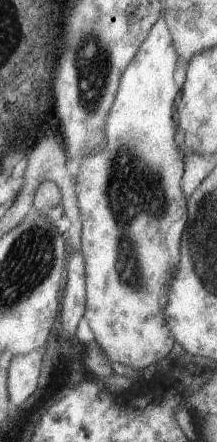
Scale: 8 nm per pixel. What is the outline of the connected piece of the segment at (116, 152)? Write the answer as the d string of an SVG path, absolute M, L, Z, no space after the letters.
M162 18L152 26L147 38L141 43L137 54L121 75L119 88L115 95L115 102L111 107L110 113L107 115L105 127L102 131L105 133L107 139L105 148L99 152L84 156L80 165L74 171L77 178L78 216L82 221L81 250L83 251L83 258L85 259L87 298L84 320L89 323L94 339L104 350L104 353L111 363L122 363L122 365L128 365L128 367L132 367L132 369L142 373L149 373L155 363L166 358L176 342L169 325L165 322L164 313L165 307L167 306L169 285L180 261L180 239L182 239L184 229L186 229L186 223L188 223L187 199L181 190L181 179L185 161L182 160L182 155L180 155L181 149L174 142L176 125L173 121L174 112L172 111L172 107L174 107L175 97L181 91L176 85L176 82L174 82L176 62L177 51L175 50L168 24Z

